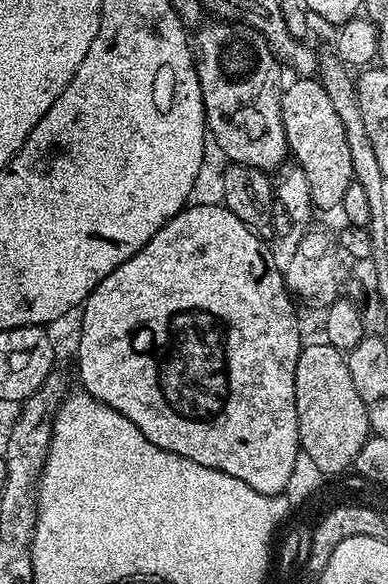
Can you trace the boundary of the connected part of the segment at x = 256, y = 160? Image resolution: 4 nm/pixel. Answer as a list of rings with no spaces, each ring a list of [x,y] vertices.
[[[214,17],[197,28],[196,66],[206,110],[206,129],[209,138],[215,140],[227,160],[260,168],[267,173],[280,168],[289,156],[287,137],[282,124],[283,68],[272,53],[270,42],[256,29],[231,25],[221,18]]]

